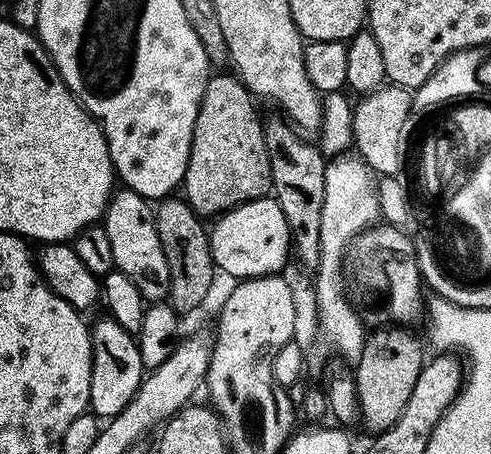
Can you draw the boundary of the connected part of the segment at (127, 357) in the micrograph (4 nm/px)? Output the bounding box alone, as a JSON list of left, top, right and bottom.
[89,316,145,420]

